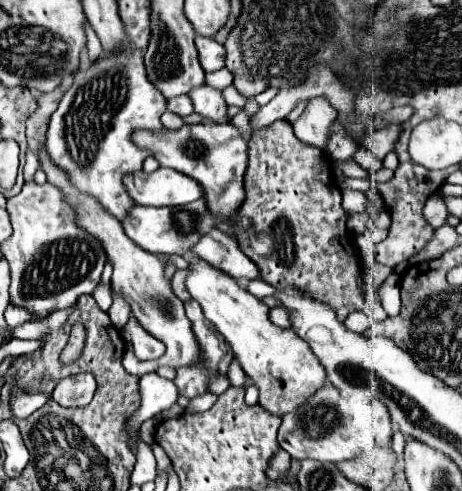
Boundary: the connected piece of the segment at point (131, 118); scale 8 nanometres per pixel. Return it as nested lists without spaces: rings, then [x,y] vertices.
[[[133,48],[131,52],[125,52],[125,54],[101,58],[89,68],[75,72],[73,86],[65,92],[57,110],[51,114],[53,126],[49,124],[47,142],[45,142],[47,154],[55,166],[59,166],[69,174],[75,188],[79,188],[87,196],[93,196],[103,206],[105,212],[109,212],[117,220],[123,220],[135,206],[135,202],[131,200],[131,196],[123,186],[123,176],[127,176],[129,172],[141,170],[141,164],[147,158],[147,152],[131,144],[131,132],[135,132],[137,128],[161,130],[163,128],[161,114],[165,110],[167,110],[165,96],[145,76],[141,50]]]

